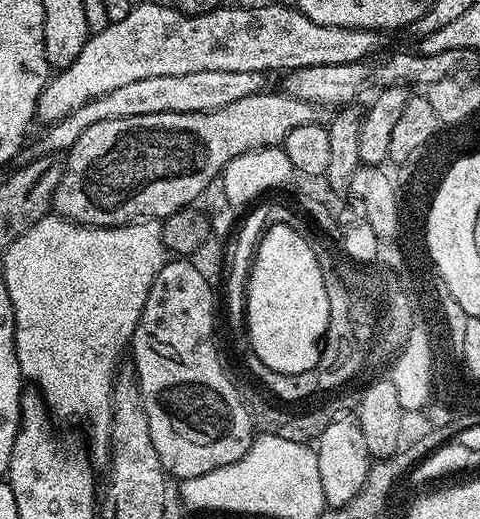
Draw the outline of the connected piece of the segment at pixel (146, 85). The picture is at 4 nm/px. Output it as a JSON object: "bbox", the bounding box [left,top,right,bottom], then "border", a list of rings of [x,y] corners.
{"bbox":[27,70,267,158],"border":[[[221,70],[194,72],[180,76],[150,76],[150,78],[135,80],[113,92],[93,98],[87,104],[77,108],[75,112],[69,113],[61,122],[50,125],[41,139],[28,145],[27,152],[29,150],[29,156],[33,158],[66,153],[87,128],[91,128],[92,124],[102,123],[103,120],[154,115],[157,112],[199,114],[215,111],[243,99],[244,96],[262,93],[266,89],[265,80],[267,80],[266,75],[259,72],[222,72]]]}

